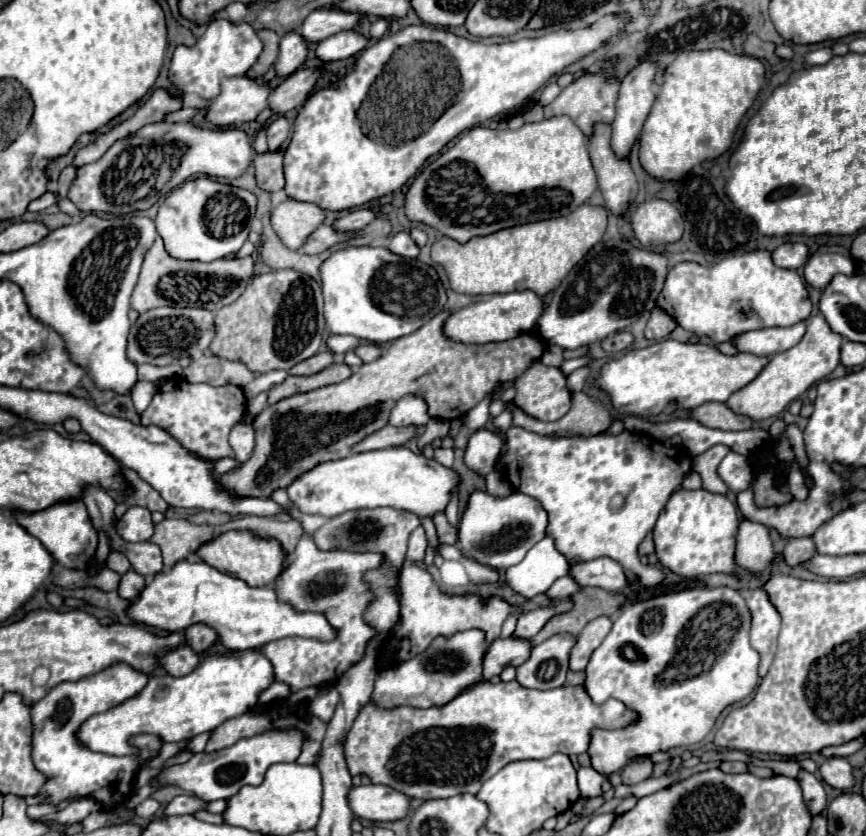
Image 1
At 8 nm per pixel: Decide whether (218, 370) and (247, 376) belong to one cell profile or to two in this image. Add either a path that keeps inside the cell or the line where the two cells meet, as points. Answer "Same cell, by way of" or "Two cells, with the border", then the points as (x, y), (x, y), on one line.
Same cell, by way of (230, 372)

